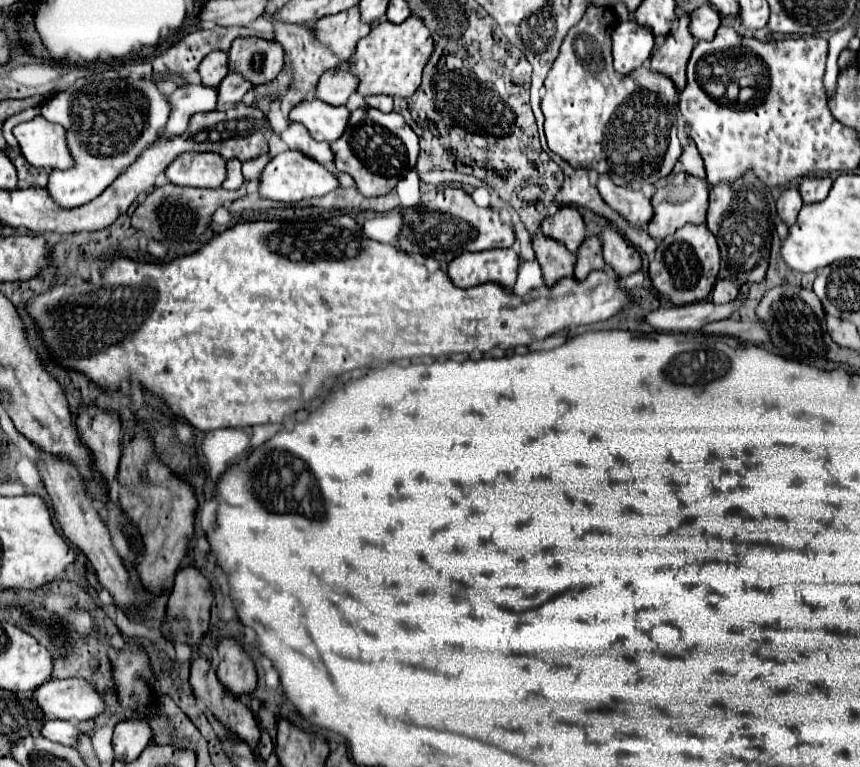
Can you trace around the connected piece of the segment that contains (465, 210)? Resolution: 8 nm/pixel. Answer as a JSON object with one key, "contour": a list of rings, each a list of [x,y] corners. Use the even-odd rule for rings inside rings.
{"contour":[[[445,186],[429,202],[423,202],[423,204],[419,204],[415,208],[403,208],[401,214],[403,214],[403,226],[401,226],[401,232],[399,232],[399,248],[403,252],[407,252],[407,254],[417,252],[423,258],[431,256],[437,262],[447,262],[449,264],[459,254],[463,254],[463,250],[481,252],[481,250],[493,250],[493,248],[511,248],[513,242],[515,242],[515,234],[513,234],[511,226],[507,226],[499,218],[499,212],[495,212],[493,208],[479,208],[463,188]]]}

